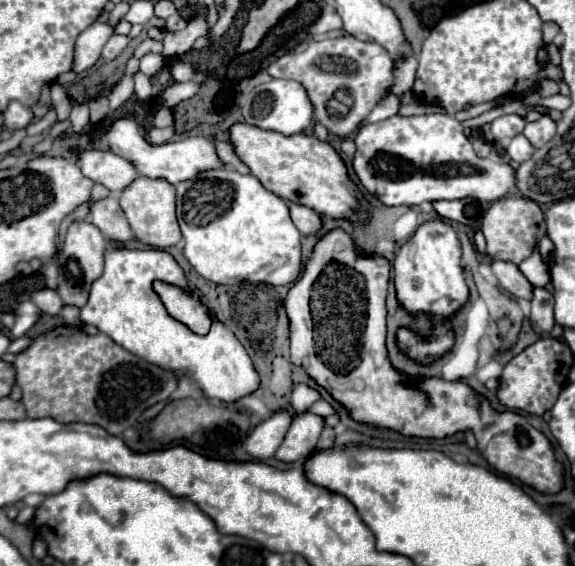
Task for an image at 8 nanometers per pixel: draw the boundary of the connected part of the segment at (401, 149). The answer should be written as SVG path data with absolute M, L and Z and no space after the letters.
M431 113L431 115L415 115L415 117L401 117L393 115L381 125L377 123L361 123L359 131L353 137L355 141L355 155L353 155L353 171L359 183L375 195L387 207L399 205L419 205L423 201L441 201L441 199L463 199L473 197L479 201L497 201L505 197L511 187L515 187L515 171L507 163L495 163L491 159L481 159L475 155L471 141L463 133L463 125L445 113Z

